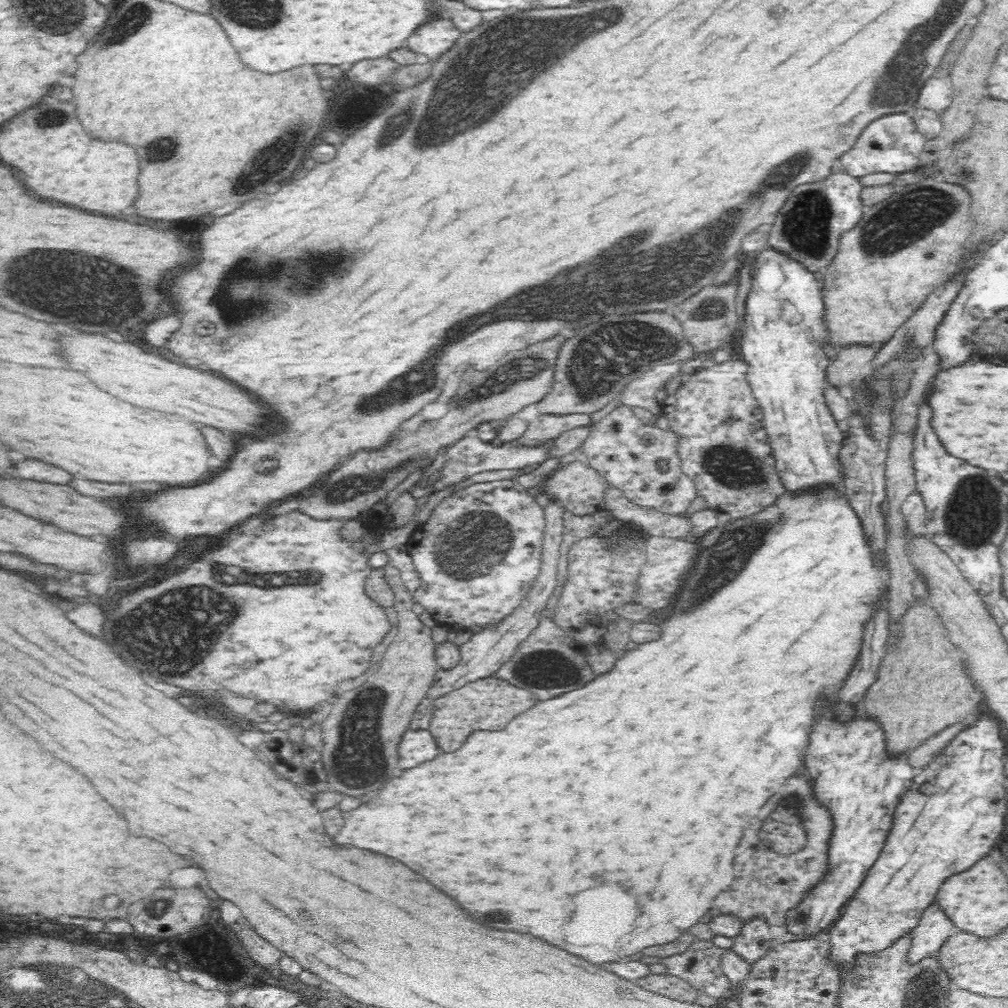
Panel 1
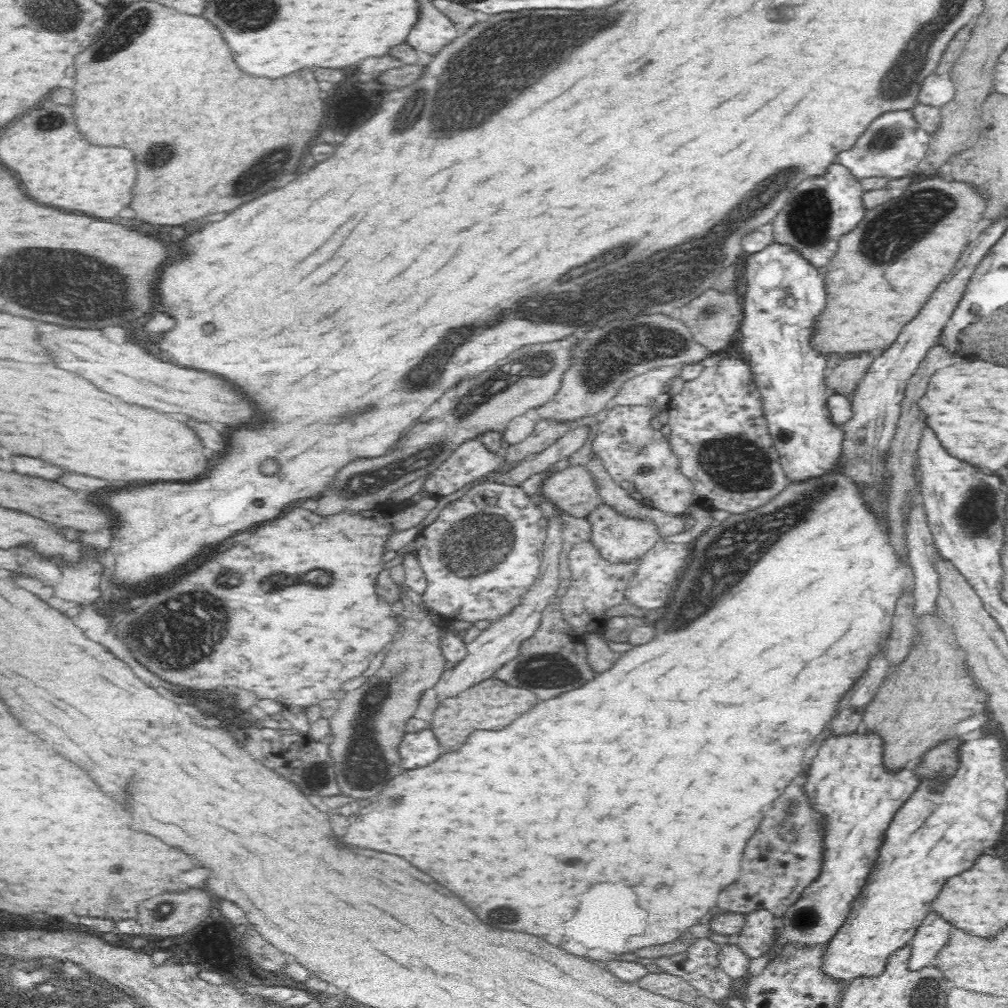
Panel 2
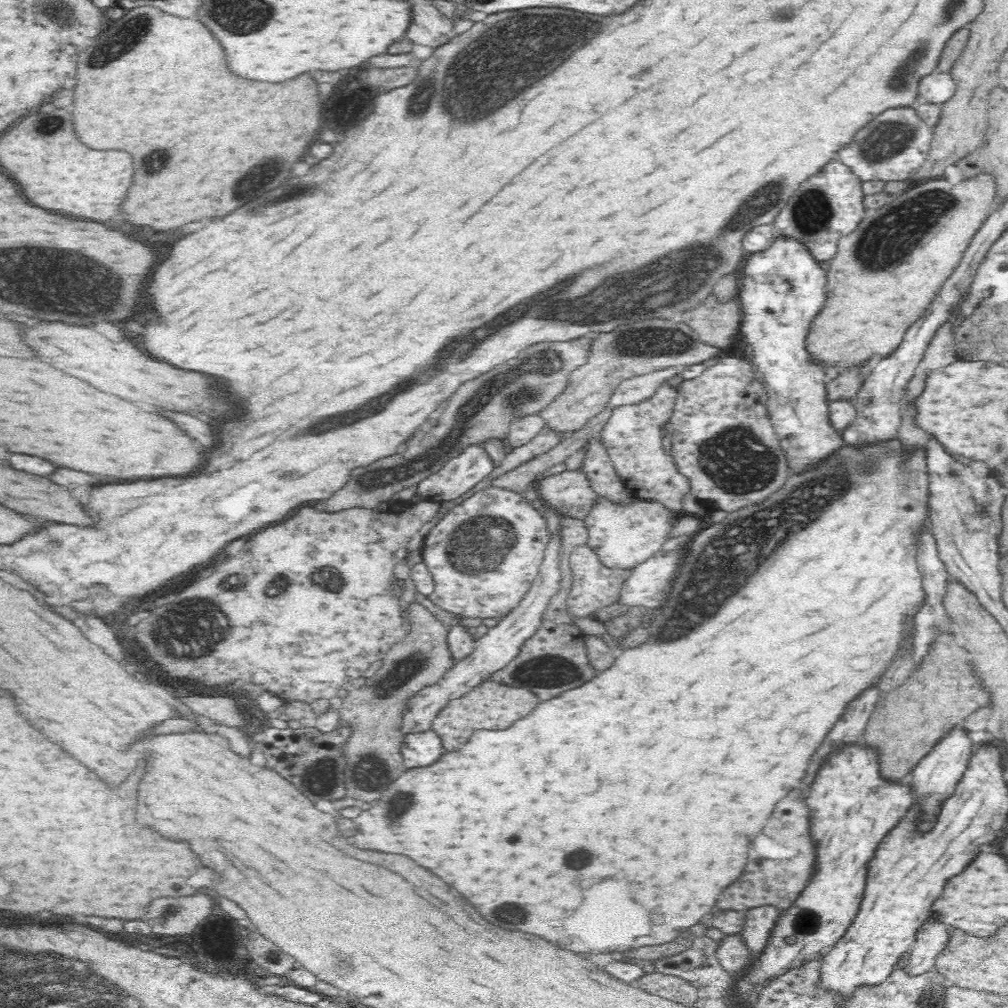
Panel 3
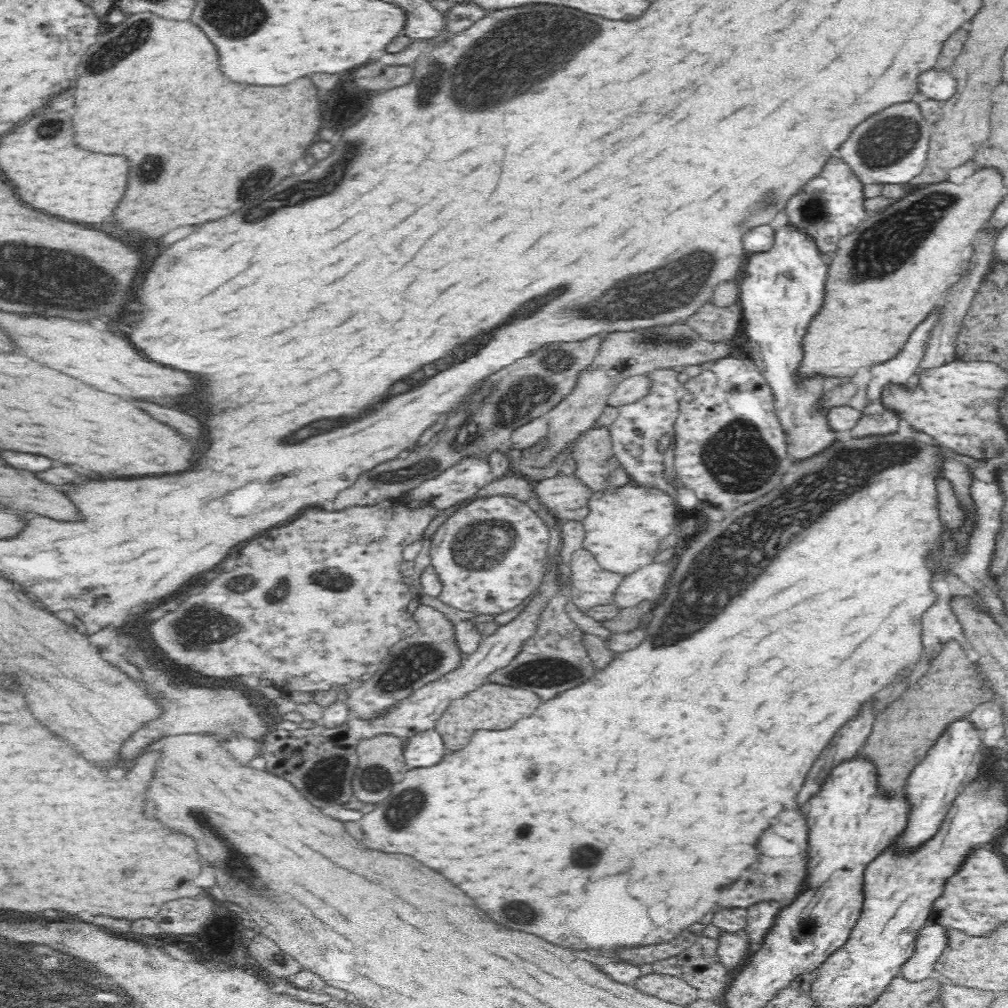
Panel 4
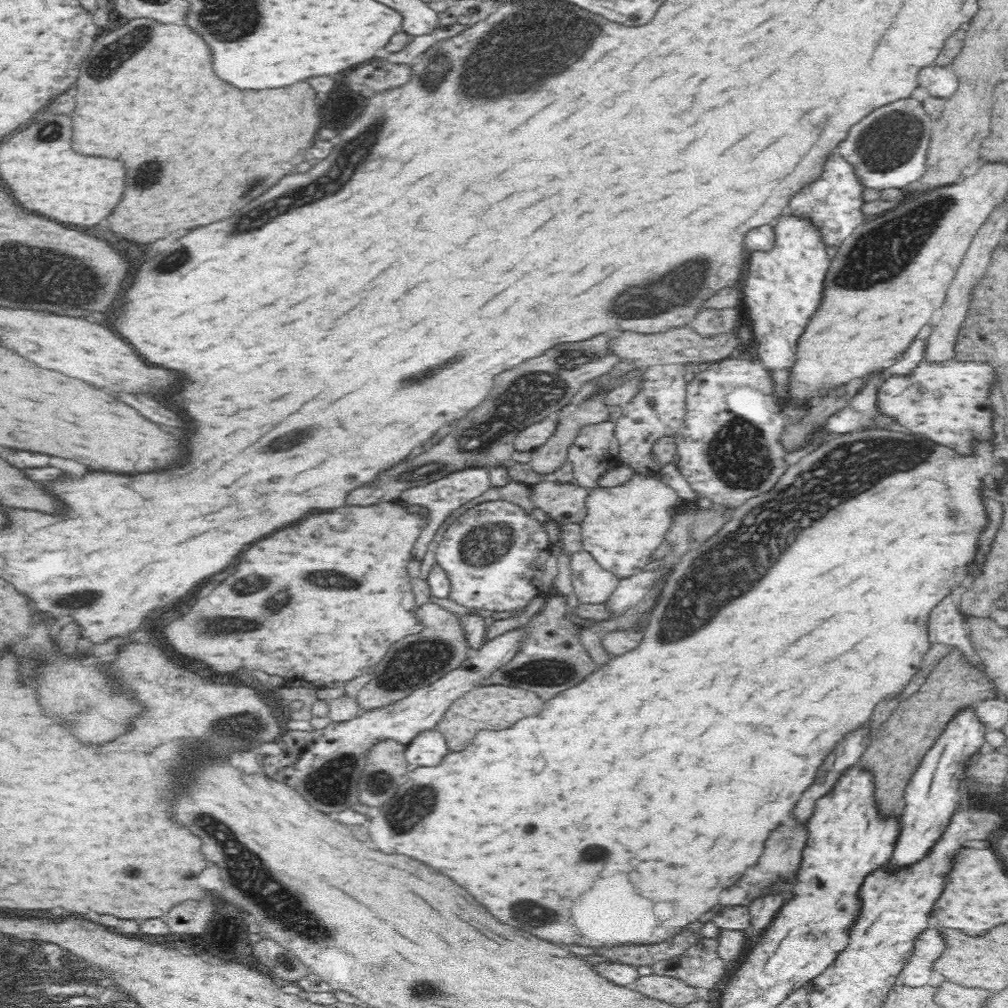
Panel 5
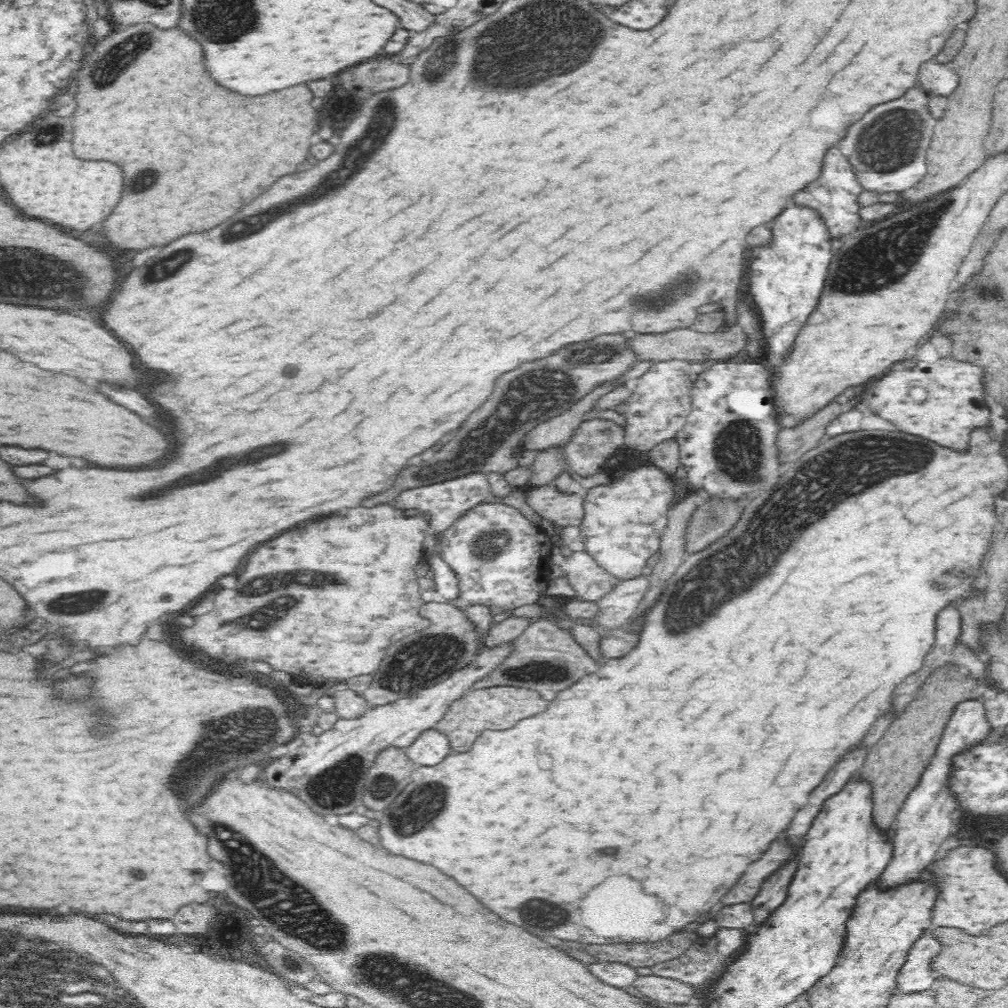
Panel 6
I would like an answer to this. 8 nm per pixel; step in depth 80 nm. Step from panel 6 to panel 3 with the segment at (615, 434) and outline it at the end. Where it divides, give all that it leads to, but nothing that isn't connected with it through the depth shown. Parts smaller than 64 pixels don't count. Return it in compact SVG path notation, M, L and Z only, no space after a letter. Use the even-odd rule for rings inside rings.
M592 436L585 447L586 454L581 468L590 479L594 492L614 504L630 504L632 497L623 482L615 475L611 460L599 443L598 436Z

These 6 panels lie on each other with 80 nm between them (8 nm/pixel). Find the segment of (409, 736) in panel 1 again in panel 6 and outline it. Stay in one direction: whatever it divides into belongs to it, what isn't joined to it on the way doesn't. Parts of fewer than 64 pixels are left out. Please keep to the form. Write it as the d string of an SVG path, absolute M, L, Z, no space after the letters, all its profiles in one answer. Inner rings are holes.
M430 729L422 732L418 738L405 748L408 759L417 766L436 764L444 756L450 754L449 740L438 730Z

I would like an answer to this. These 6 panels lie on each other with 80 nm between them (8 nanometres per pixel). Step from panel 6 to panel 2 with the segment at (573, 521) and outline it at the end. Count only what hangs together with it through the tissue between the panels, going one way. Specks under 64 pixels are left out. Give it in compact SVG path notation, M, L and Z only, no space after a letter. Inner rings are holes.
M586 466L558 467L543 480L539 489L540 498L552 501L561 510L575 517L588 517L589 512L602 505L603 498L597 490L594 476Z

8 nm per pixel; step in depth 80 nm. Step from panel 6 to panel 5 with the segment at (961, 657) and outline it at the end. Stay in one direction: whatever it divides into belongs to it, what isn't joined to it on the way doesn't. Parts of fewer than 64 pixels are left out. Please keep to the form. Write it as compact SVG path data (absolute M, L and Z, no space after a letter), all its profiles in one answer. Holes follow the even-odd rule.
M954 590L954 594L948 594L938 606L932 608L932 612L928 614L928 642L930 642L930 650L926 652L924 660L920 662L918 668L918 676L924 676L928 672L928 666L936 664L942 656L946 656L946 652L952 646L962 646L966 644L966 650L972 650L968 637L966 636L965 622L961 615L957 602L960 594L958 590Z

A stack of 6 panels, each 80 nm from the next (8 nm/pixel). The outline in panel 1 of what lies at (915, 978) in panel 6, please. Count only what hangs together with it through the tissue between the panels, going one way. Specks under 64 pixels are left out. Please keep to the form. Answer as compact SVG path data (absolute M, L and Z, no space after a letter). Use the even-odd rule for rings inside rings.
M930 904L922 911L916 928L910 930L910 963L916 963L930 954L934 956L934 952L939 952L940 946L946 942L950 934L954 934L954 930L956 926L942 912L942 908L938 904Z

